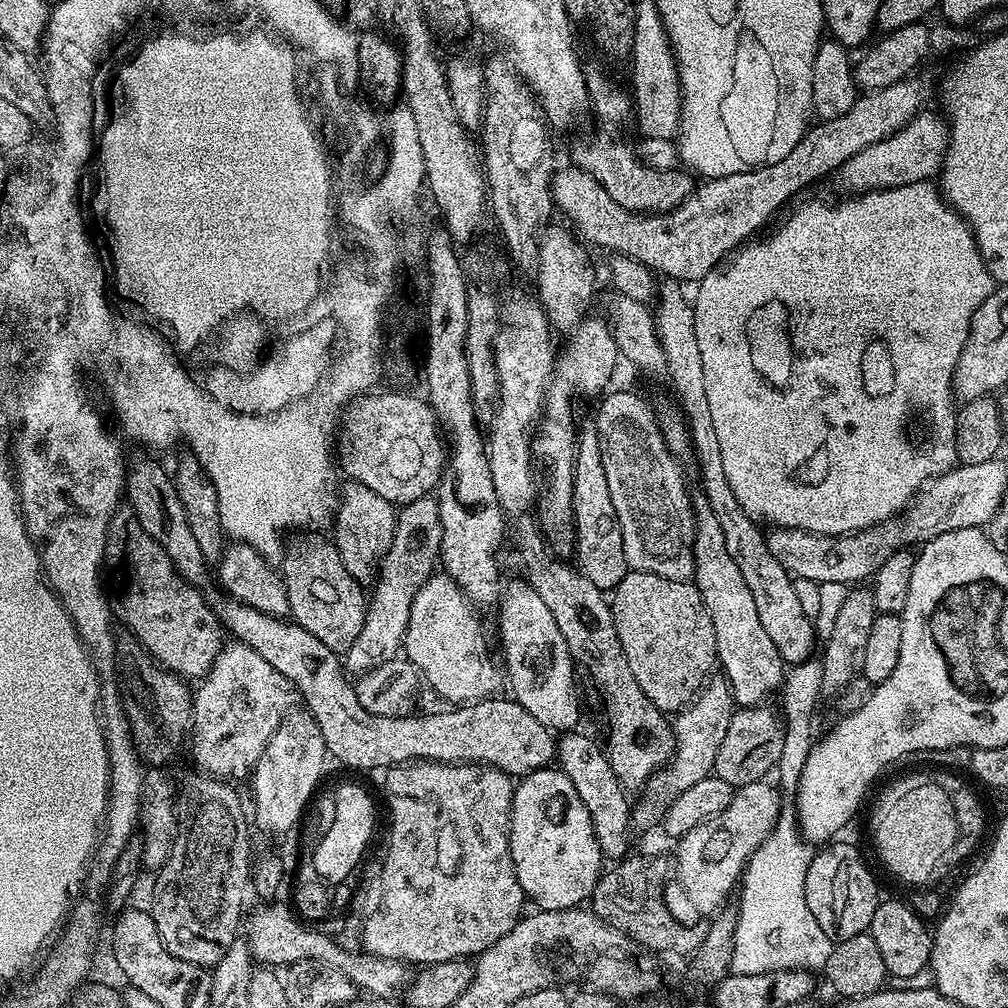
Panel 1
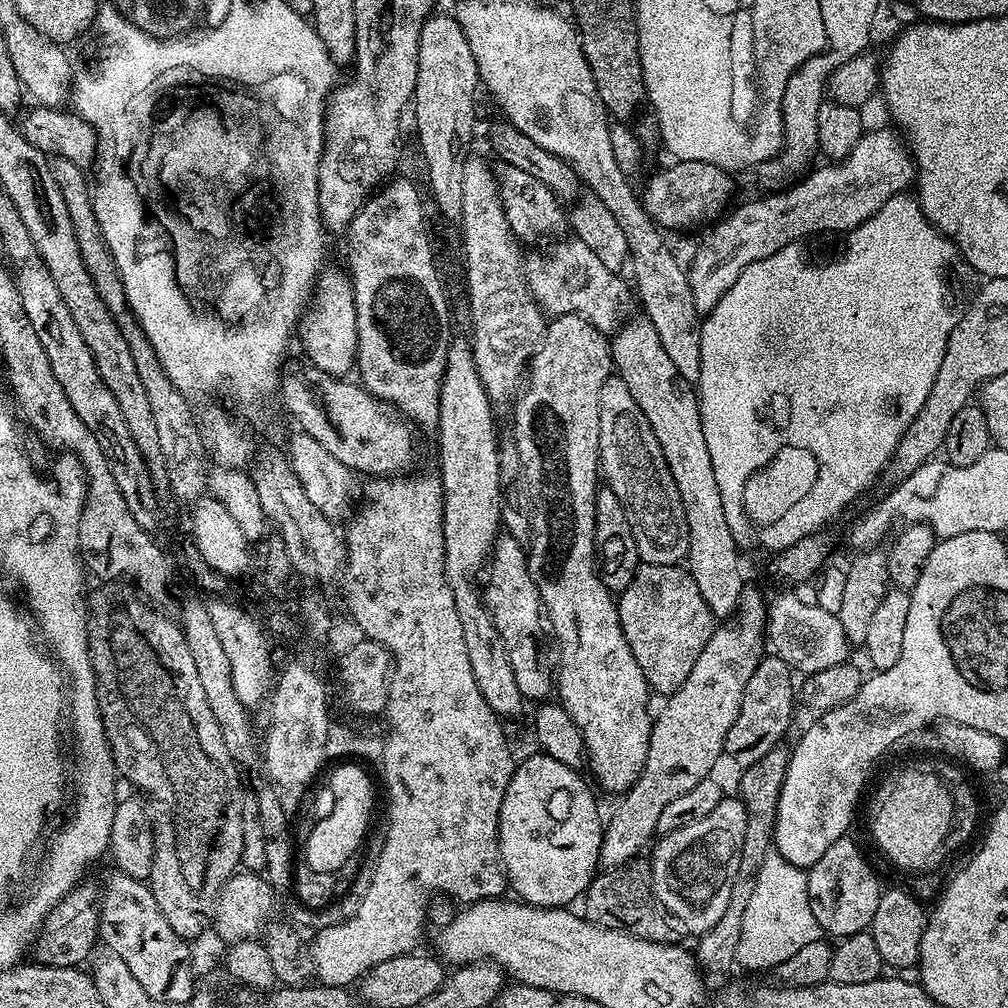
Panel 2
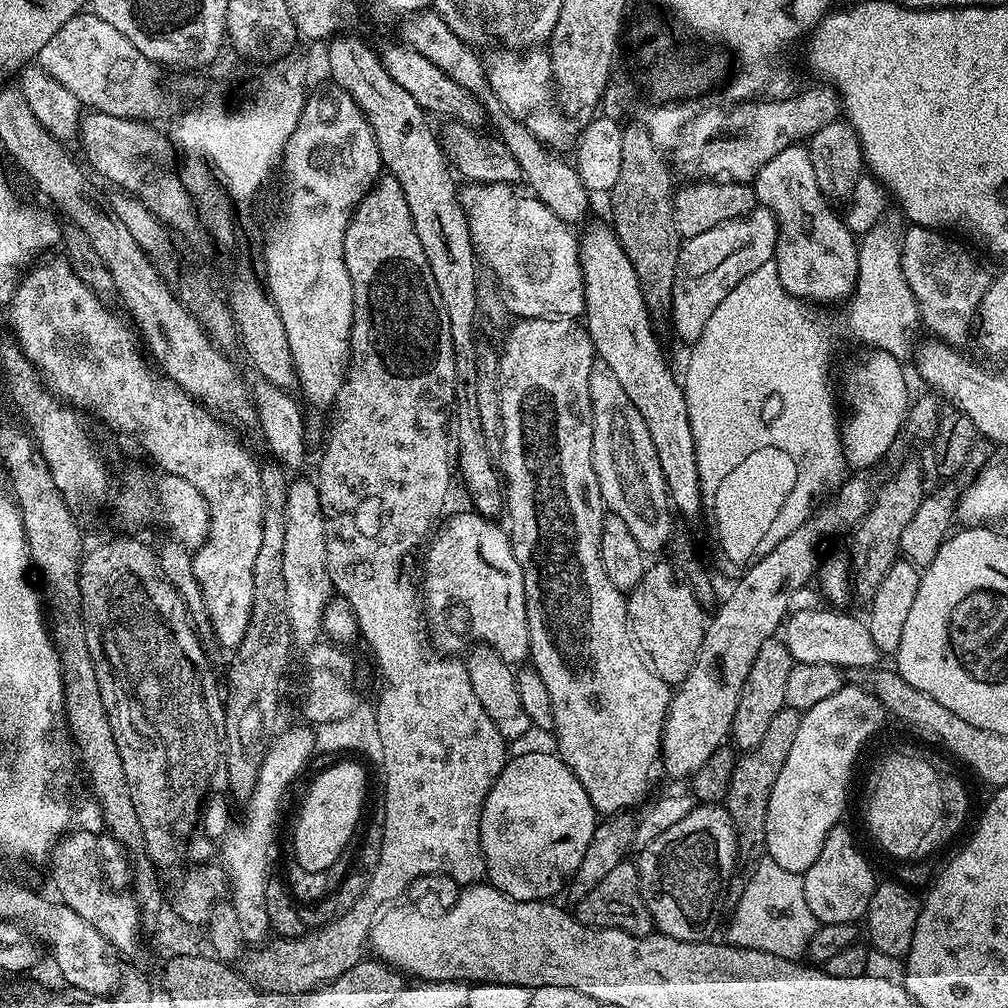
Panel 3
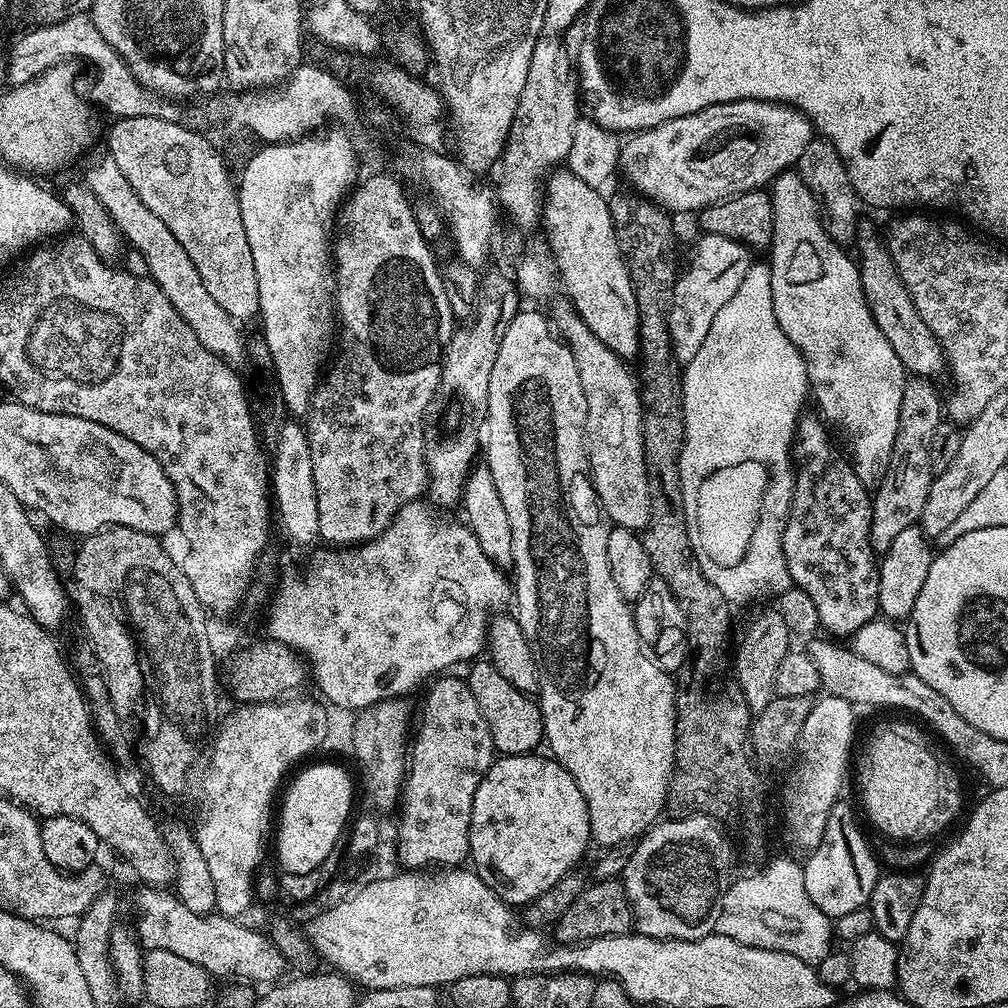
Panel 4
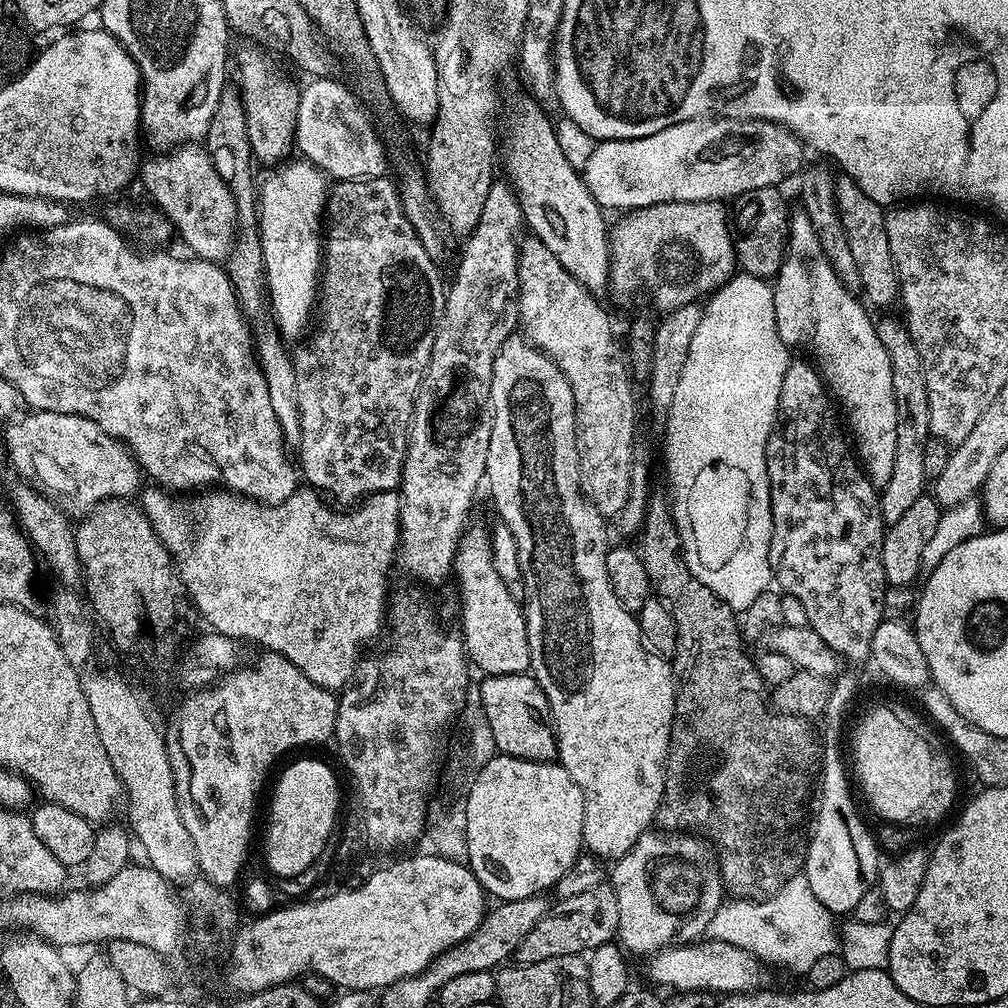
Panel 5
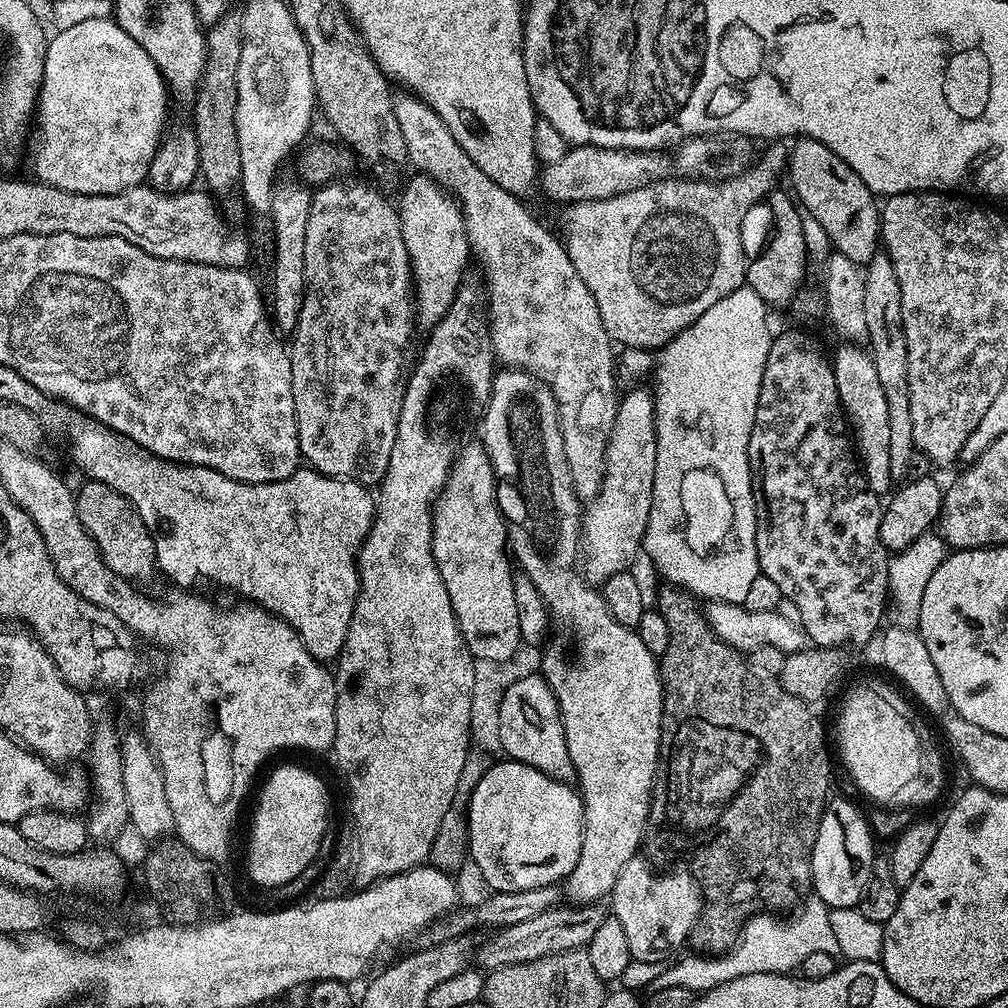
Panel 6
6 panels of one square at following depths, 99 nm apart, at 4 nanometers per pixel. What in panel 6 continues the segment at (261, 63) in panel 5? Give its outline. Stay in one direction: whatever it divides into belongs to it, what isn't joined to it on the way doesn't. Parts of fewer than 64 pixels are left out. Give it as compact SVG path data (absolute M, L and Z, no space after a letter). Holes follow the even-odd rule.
M293 178L293 180L281 179L279 183L275 185L273 190L273 208L270 215L270 226L271 239L274 241L274 257L276 261L272 264L272 302L270 298L270 318L275 324L275 327L279 329L281 333L291 334L292 331L298 326L298 314L302 314L302 302L304 301L304 279L306 278L306 262L304 261L304 243L306 242L306 222L310 222L310 206L312 205L312 192L310 191L309 185L301 182L299 179Z

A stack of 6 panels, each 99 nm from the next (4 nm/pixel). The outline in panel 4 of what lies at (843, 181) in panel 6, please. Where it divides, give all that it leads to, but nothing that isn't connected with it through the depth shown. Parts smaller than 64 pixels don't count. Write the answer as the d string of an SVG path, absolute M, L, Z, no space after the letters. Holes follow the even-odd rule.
M864 222L858 228L859 244L860 281L878 330L882 330L882 334L886 334L886 342L894 346L894 354L898 354L905 373L912 376L936 378L936 375L939 372L943 373L946 368L944 351L934 338L930 326L922 322L922 314L918 314L918 306L914 306L914 298L910 298L906 286L900 281L900 275L896 273L894 266L894 258L888 253L887 243L881 237L879 240L875 230Z

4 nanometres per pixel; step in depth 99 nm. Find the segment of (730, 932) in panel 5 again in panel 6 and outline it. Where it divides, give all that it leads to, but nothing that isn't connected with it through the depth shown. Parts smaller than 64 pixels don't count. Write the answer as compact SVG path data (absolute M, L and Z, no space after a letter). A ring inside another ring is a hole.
M808 898L803 901L795 910L787 914L757 914L744 921L740 930L740 939L727 954L721 954L715 958L700 958L697 964L672 964L669 963L656 976L654 984L655 991L666 989L666 987L685 987L695 994L703 994L716 987L717 984L725 984L727 980L742 978L750 974L770 974L771 972L791 973L799 969L802 962L810 954L830 954L834 957L841 955L837 937L830 926L830 909L815 898Z

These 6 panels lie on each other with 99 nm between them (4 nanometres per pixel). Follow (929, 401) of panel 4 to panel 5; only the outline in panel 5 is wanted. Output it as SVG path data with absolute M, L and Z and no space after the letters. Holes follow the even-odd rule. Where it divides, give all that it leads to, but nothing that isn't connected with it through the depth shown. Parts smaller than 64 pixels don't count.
M884 316L875 321L878 338L882 338L882 346L886 346L886 354L890 354L890 378L894 378L894 402L898 406L898 443L894 450L894 470L890 470L890 482L879 489L880 513L885 525L898 522L918 498L925 495L926 477L922 470L922 454L926 450L926 442L930 439L930 406L926 402L926 378L922 370L922 358L918 354L918 346L914 346L905 321L892 316Z

